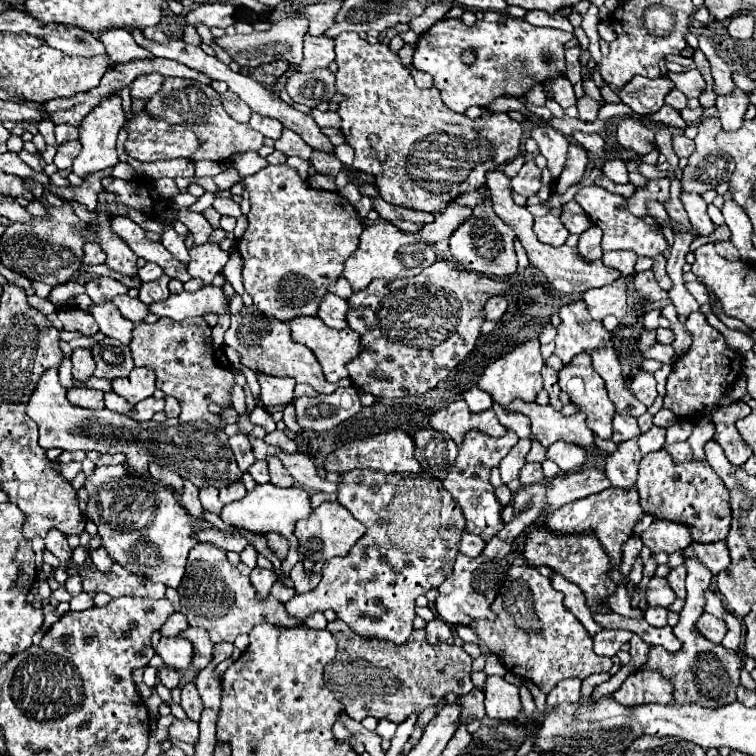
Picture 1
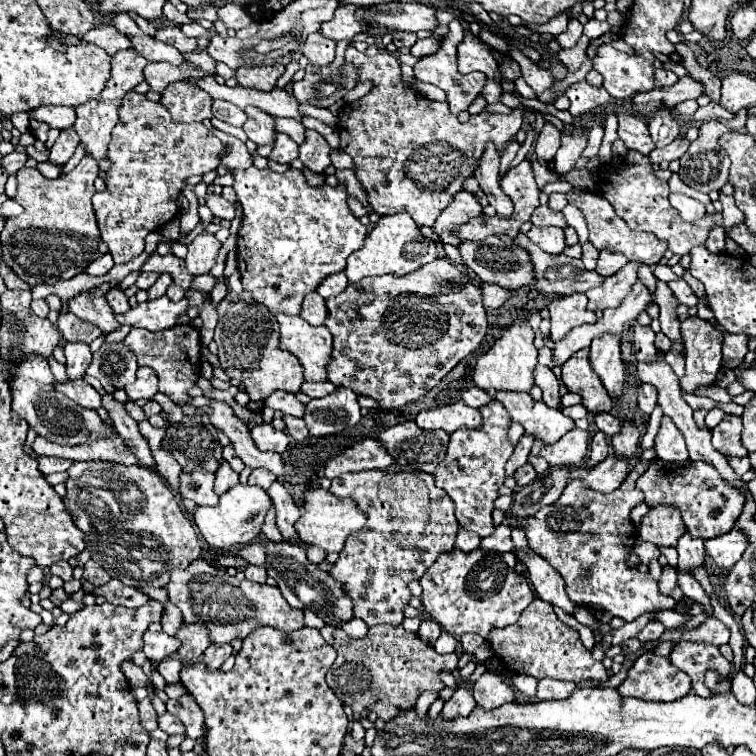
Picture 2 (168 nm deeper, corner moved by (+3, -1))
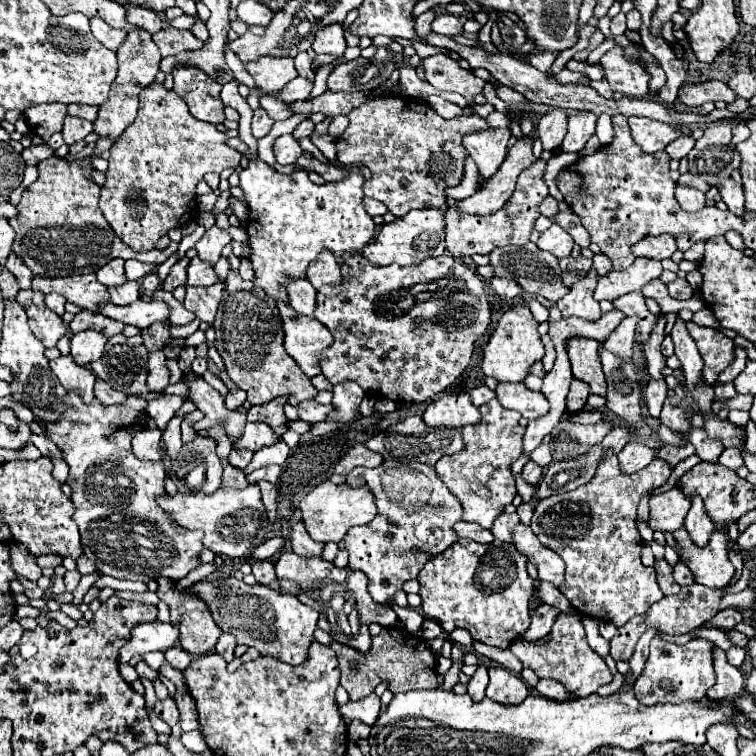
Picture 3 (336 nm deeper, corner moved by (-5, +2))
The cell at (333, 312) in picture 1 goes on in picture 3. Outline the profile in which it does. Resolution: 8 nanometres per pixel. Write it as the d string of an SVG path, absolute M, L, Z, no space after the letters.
M307 279L289 281L287 293L289 293L289 305L291 305L295 311L313 317L315 303L317 303L317 301L315 301L315 289L313 289L313 285L311 285Z

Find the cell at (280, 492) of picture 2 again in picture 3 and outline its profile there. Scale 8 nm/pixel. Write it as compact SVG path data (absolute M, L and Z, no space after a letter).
M295 523L291 529L291 549L293 553L301 555L301 557L321 557L323 553L323 543L317 543L309 537L309 533L305 531L303 523Z

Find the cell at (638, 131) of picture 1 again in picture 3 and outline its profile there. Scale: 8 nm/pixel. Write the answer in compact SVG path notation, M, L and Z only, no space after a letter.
M629 117L631 137L643 147L645 153L655 153L665 149L671 141L681 137L681 129L667 123L657 123L645 117Z

